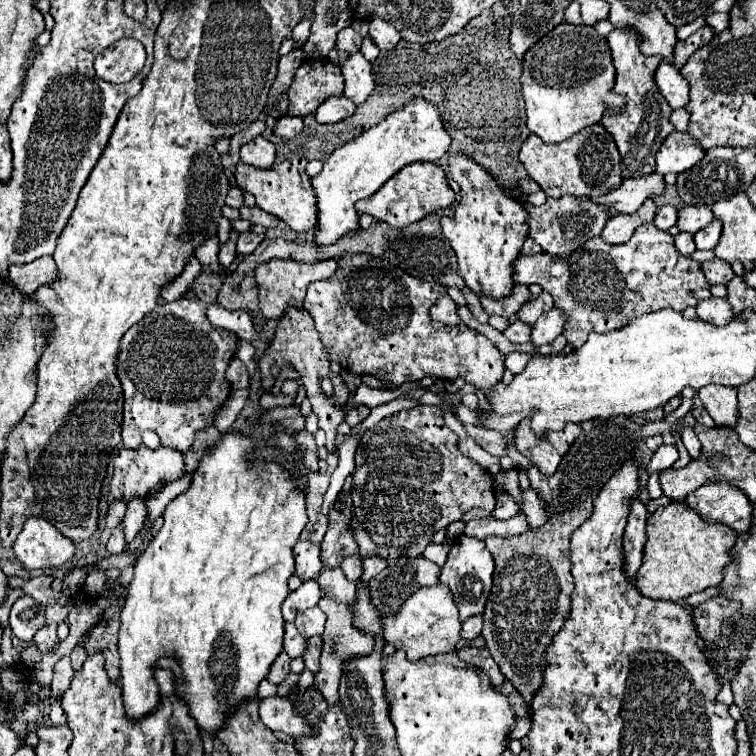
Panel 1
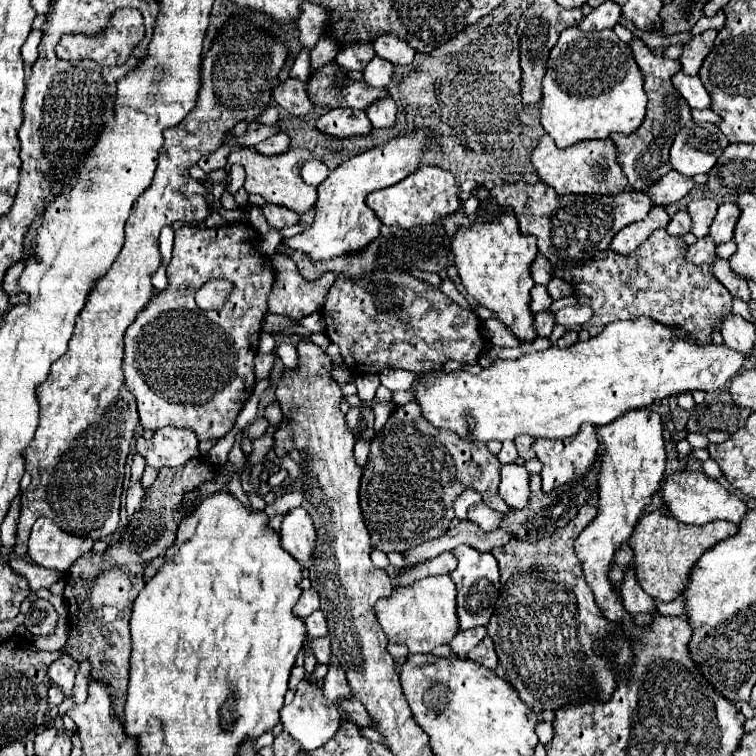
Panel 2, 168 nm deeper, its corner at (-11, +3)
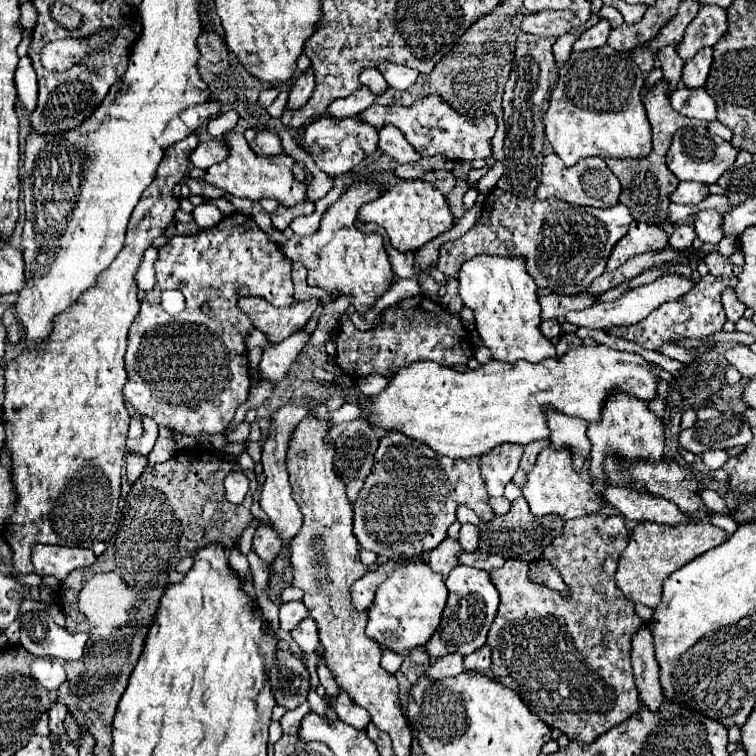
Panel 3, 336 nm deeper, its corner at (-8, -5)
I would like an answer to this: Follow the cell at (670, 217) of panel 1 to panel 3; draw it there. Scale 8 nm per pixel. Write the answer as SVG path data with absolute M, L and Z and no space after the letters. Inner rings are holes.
M681 223L675 227L673 235L669 237L669 245L673 245L673 249L691 249L693 239L695 239L693 227L687 223Z

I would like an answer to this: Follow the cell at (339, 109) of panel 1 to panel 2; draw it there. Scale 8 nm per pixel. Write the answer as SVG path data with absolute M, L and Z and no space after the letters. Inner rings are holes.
M330 109L320 115L316 121L316 129L334 139L348 137L366 137L372 131L372 123L366 113L352 113L352 109Z

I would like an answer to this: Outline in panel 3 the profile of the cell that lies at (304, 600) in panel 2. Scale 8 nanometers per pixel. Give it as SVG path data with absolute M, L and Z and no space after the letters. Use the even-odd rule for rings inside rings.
M289 601L279 607L279 627L283 631L295 629L295 625L299 625L305 617L307 617L307 609L303 601Z

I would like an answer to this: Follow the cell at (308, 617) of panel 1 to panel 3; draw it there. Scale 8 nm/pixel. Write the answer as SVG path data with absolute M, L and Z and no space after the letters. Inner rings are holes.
M305 617L293 631L293 641L301 647L303 653L315 653L319 647L319 635L317 635L317 623L311 617Z

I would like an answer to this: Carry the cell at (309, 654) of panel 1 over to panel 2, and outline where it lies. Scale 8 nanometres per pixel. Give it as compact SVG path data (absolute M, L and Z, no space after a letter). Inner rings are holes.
M332 657L332 665L330 665L330 671L324 679L324 695L330 699L330 701L342 701L342 699L348 699L352 697L352 691L350 691L350 685L346 681L346 675L342 671L342 667L338 665L338 661Z

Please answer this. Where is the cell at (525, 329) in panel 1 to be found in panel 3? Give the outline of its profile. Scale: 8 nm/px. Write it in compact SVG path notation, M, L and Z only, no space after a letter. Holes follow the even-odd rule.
M547 319L547 321L543 321L543 323L541 323L541 333L543 333L547 339L557 337L557 335L561 333L559 321L557 321L557 319Z

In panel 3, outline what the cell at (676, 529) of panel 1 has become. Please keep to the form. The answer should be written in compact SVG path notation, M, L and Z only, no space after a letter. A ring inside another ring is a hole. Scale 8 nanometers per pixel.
M709 521L677 525L677 527L659 525L659 523L639 523L631 533L627 549L619 557L619 567L617 567L617 575L615 575L617 587L633 603L643 603L643 605L655 609L661 601L665 579L673 571L681 569L683 565L687 565L689 561L699 557L701 553L725 543L727 537L729 535L723 529L711 525Z

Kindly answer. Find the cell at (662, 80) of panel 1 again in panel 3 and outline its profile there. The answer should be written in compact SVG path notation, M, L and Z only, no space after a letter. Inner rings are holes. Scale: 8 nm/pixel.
M679 87L671 93L669 101L671 101L671 107L681 115L687 115L693 119L703 119L703 121L715 119L715 101L701 87L699 89Z

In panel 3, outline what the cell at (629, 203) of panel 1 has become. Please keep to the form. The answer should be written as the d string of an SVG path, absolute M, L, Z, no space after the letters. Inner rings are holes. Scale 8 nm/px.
M681 181L673 195L669 195L669 201L681 203L681 205L699 205L709 195L707 187L695 181Z

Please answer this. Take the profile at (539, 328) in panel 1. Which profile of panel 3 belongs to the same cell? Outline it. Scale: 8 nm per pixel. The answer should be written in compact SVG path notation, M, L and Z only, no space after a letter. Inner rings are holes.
M671 275L671 277L659 277L649 285L641 285L635 289L629 289L627 293L623 293L617 301L613 303L599 303L593 305L589 309L583 311L569 311L567 313L567 321L573 323L575 327L589 327L589 329L609 329L613 325L633 325L641 319L645 319L655 307L659 307L665 301L673 301L679 299L683 293L687 293L693 287L693 281L687 277L679 277L679 275Z

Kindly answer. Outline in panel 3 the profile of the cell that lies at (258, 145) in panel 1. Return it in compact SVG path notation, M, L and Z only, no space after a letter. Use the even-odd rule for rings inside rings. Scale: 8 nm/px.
M259 131L257 137L255 137L255 141L249 143L249 147L259 157L271 157L271 155L283 153L281 139L275 133L271 133L271 131Z

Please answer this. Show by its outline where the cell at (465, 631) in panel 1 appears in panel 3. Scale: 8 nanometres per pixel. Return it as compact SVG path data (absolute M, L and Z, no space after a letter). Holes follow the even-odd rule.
M451 653L449 657L443 657L443 659L439 657L437 661L433 661L425 671L425 675L431 679L443 679L443 677L455 677L461 671L463 671L463 655Z

